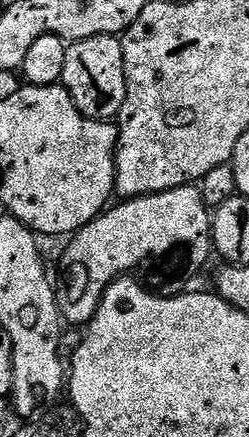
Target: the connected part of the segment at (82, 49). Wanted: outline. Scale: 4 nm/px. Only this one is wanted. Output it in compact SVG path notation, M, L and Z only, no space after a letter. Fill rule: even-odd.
M116 35L87 37L78 43L69 43L65 52L67 61L63 65L61 83L79 113L83 113L88 119L116 120L127 97L123 45L120 38Z

